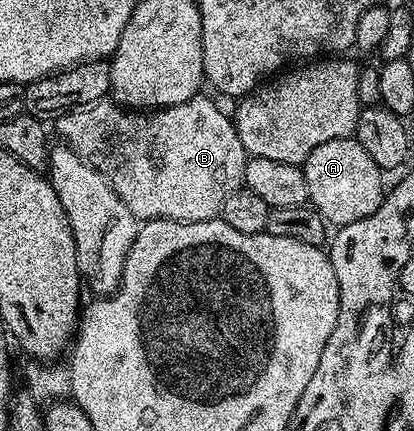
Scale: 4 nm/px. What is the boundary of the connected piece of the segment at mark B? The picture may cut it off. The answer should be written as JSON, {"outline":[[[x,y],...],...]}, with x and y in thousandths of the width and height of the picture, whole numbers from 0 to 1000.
{"outline":[[[478,216],[449,239],[386,253],[304,253],[280,234],[249,227],[203,253],[176,253],[135,278],[155,329],[200,374],[210,374],[278,439],[333,513],[418,508],[425,517],[478,517],[531,501],[539,466],[585,432],[592,411],[587,327],[577,327],[572,288],[529,253],[512,227]]]}

